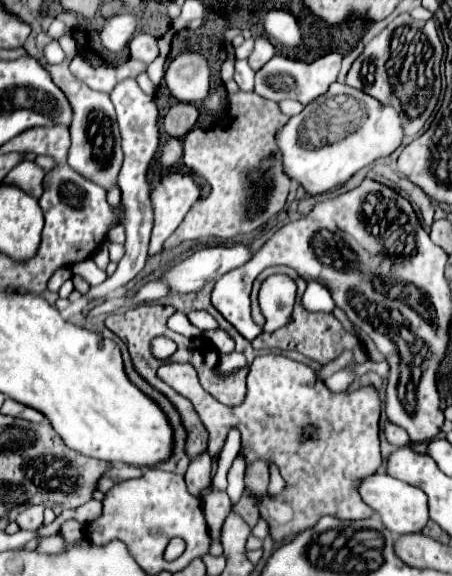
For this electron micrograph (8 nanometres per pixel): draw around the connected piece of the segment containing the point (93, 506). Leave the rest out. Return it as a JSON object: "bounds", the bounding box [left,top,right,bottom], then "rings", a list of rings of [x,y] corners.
{"bounds":[42,499,102,533],"rings":[[[92,499],[92,501],[88,501],[88,503],[84,503],[84,505],[76,507],[76,509],[62,511],[52,525],[46,525],[46,527],[42,529],[42,533],[52,533],[52,531],[56,531],[56,529],[60,527],[60,523],[64,523],[64,521],[68,521],[68,519],[76,519],[76,521],[80,521],[80,523],[86,525],[86,523],[94,521],[94,519],[100,515],[100,511],[102,511],[102,503],[96,501],[96,499]]]}

